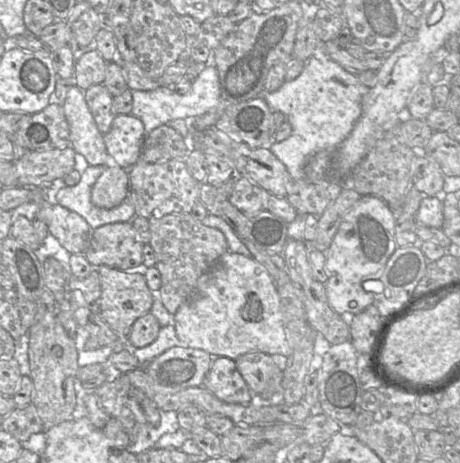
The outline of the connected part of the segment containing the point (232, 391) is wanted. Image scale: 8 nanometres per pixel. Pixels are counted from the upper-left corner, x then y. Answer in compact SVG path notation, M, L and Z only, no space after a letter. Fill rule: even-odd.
M213 357L203 387L230 404L250 404L256 398L237 369L236 360L227 357Z

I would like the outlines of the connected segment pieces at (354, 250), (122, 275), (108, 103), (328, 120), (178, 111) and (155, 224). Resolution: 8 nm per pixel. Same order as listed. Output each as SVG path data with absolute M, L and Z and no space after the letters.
M373 195L362 196L344 215L340 227L337 233L335 234L329 249L326 251L326 271L327 271L328 279L325 285L326 285L328 301L332 309L340 315L344 313L351 313L353 315L357 315L363 310L365 310L367 307L372 305L374 302L374 294L372 292L365 291L364 288L362 287L362 283L366 280L380 279L379 274L383 271L389 258L397 248L398 245L395 239L395 214L393 210L389 207L389 205L385 201L383 201L381 198L377 196L373 196Z
M106 265L95 267L99 273L101 296L98 299L103 320L120 336L128 337L133 323L150 312L153 304L153 291L146 283L142 270L125 272Z
M97 84L85 90L84 97L98 130L106 134L116 116L112 106L113 96L104 85Z
M322 44L321 50L318 53L315 53L312 57L310 57L306 62L303 71L301 74L292 81L286 81L278 90L274 92L266 92L263 93L263 98L267 102L270 110L272 112L281 112L286 116L286 120L292 126L292 134L289 138L281 142L275 142L274 140L270 141L266 147L285 165L287 171L289 172L290 176L295 180L303 180L305 178L305 166L308 163L309 159L315 155L316 153L327 150L327 151L336 151L338 146L349 136L351 131L353 130L356 122L361 116L362 113L362 98L368 91L368 87L361 84L358 79L358 76L353 75L346 71L340 64L337 62L329 59L325 54L322 52Z
M207 64L198 77L192 82L191 90L185 95L179 95L171 87L159 86L155 90L132 91L131 114L140 119L144 125L145 133L149 134L155 128L166 125L176 119L191 121L216 107L219 103L220 85L217 69Z
M173 213L148 220L149 244L155 253L155 267L161 275L160 299L167 311L174 315L192 297L199 278L229 251L227 239L220 230L205 226L190 213Z

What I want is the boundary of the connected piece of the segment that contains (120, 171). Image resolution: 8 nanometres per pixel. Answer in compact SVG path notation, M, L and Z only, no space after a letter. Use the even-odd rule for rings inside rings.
M115 166L106 168L98 177L91 191L91 201L97 207L113 209L128 195L128 170Z

